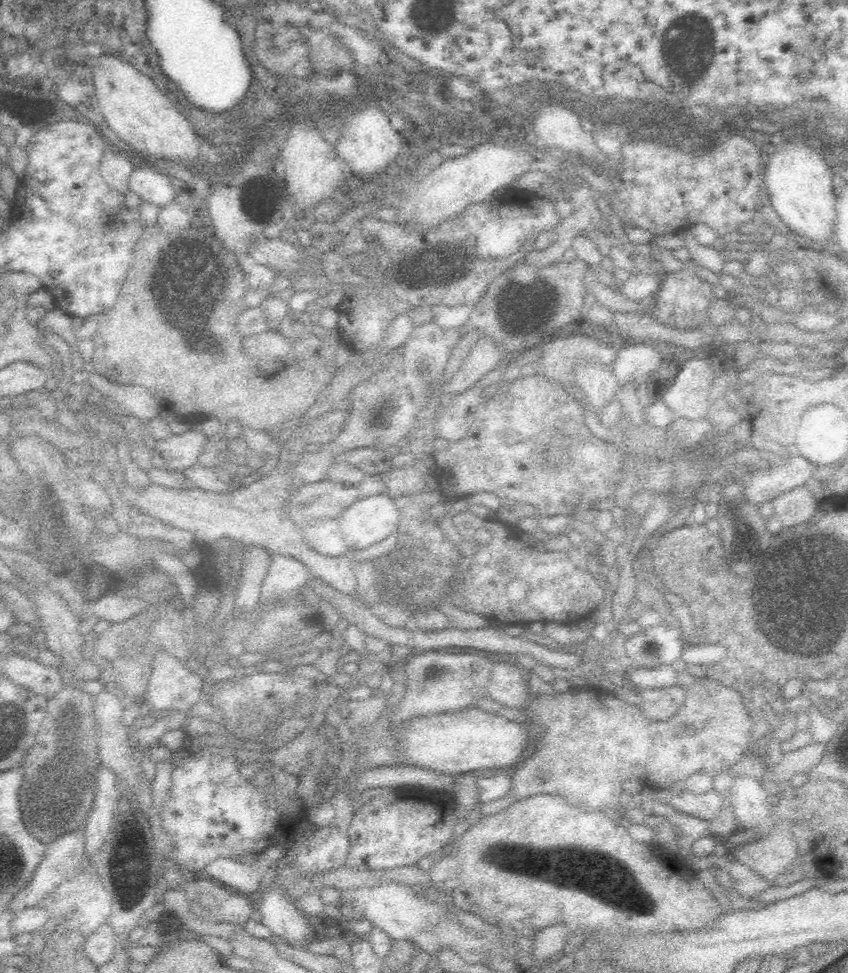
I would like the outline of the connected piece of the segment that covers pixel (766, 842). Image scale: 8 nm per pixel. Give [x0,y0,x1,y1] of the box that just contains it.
[732,822,798,882]

